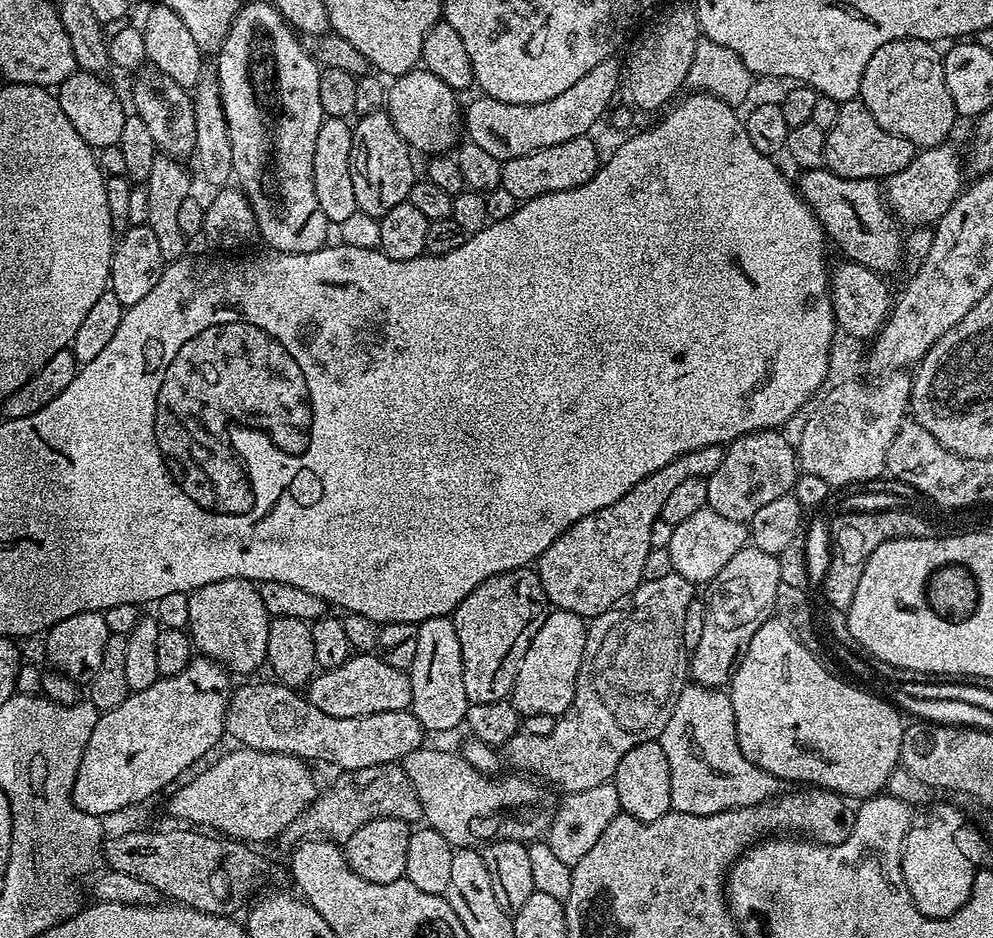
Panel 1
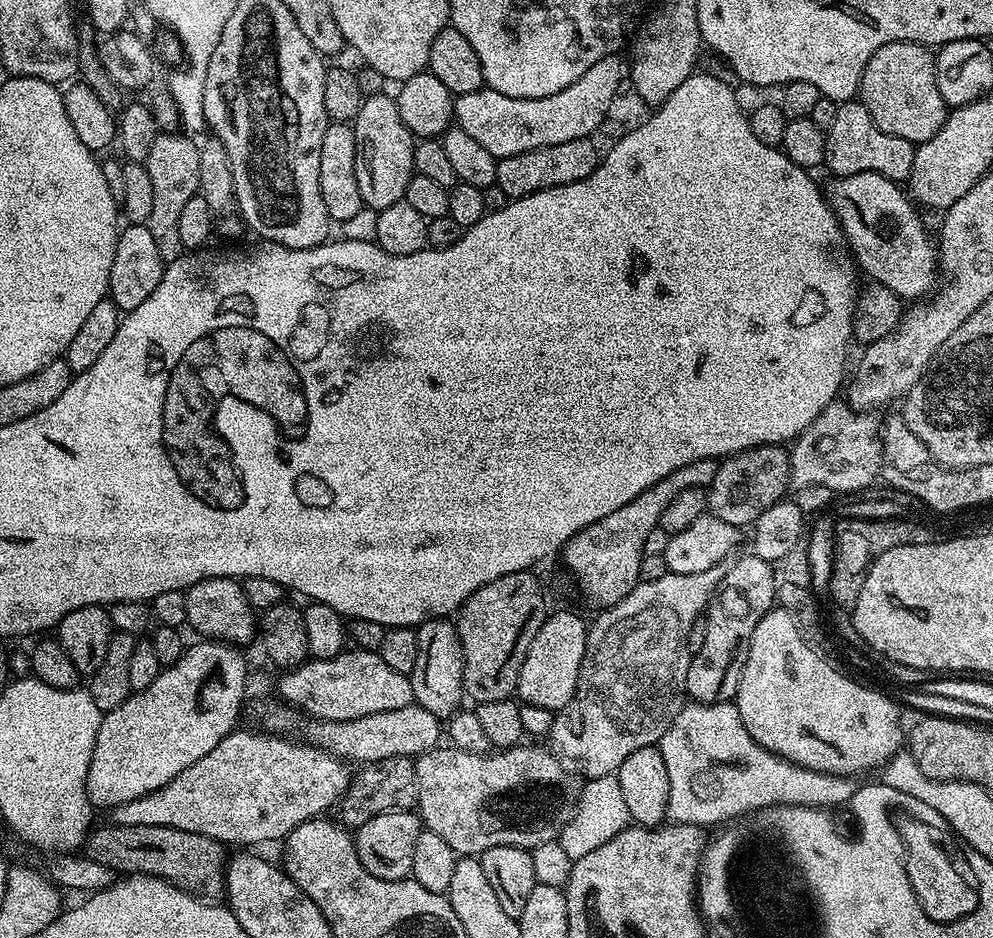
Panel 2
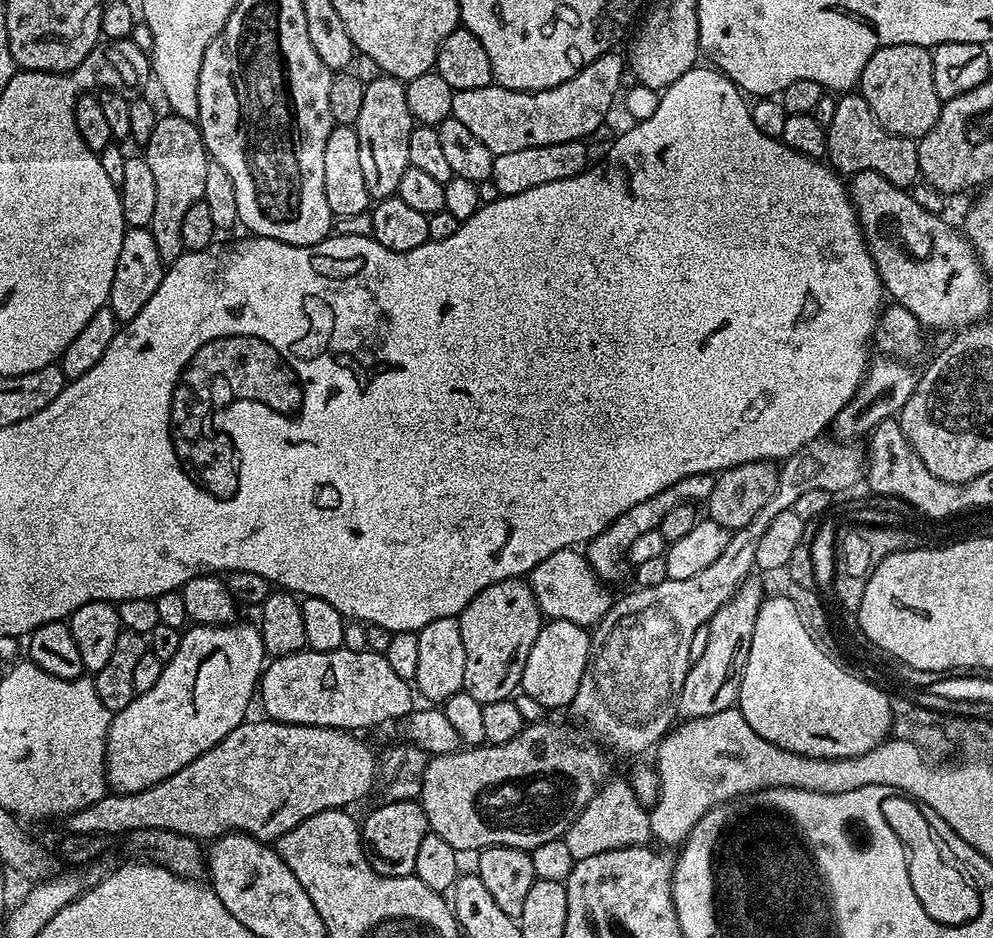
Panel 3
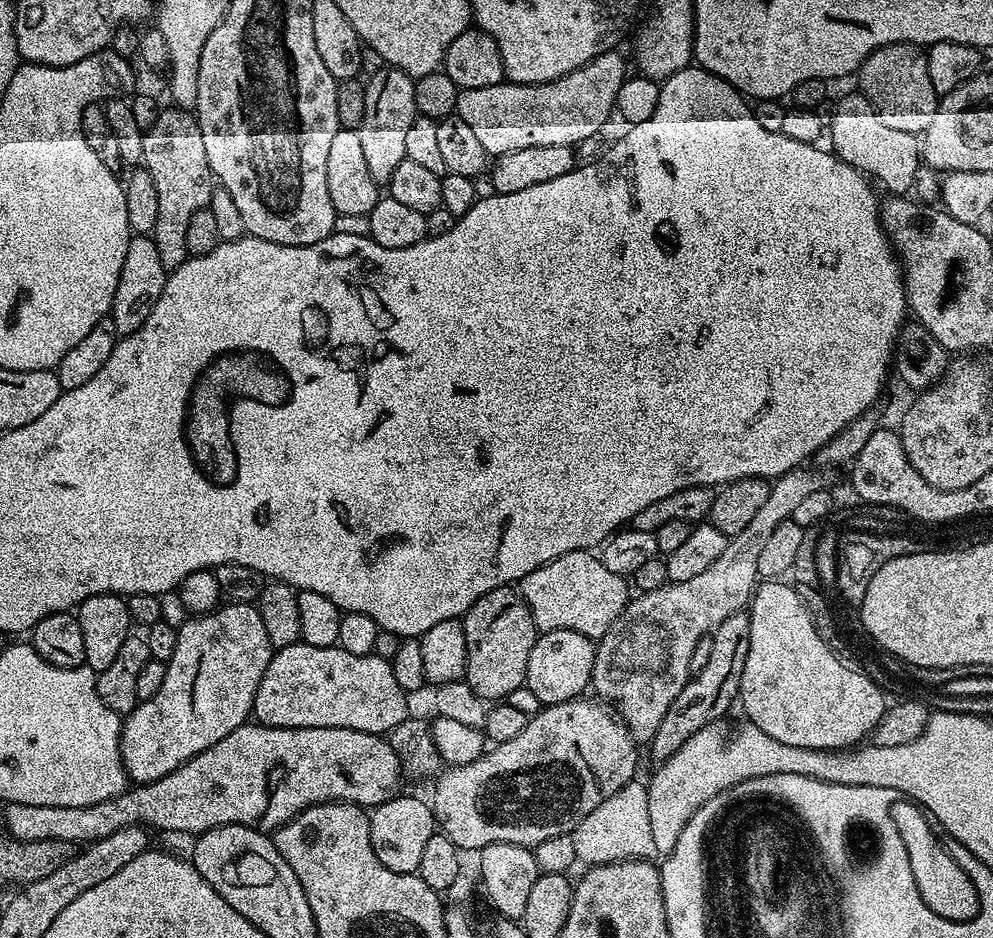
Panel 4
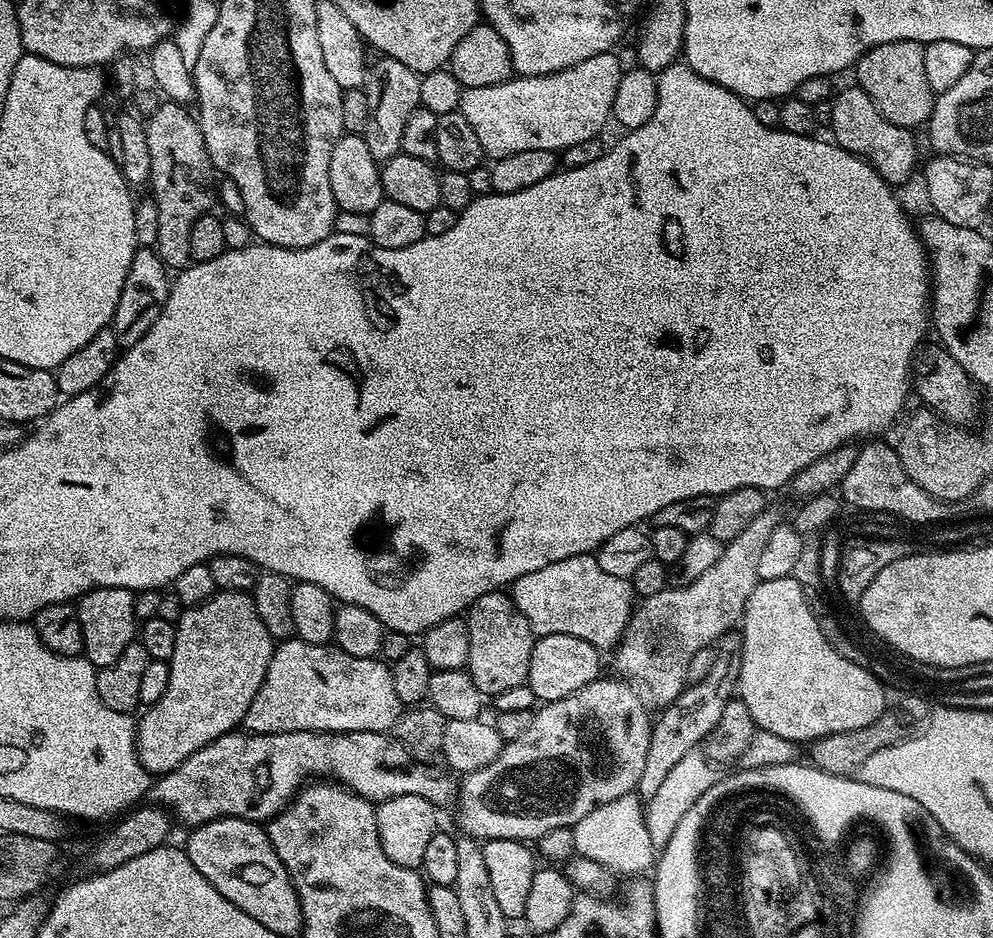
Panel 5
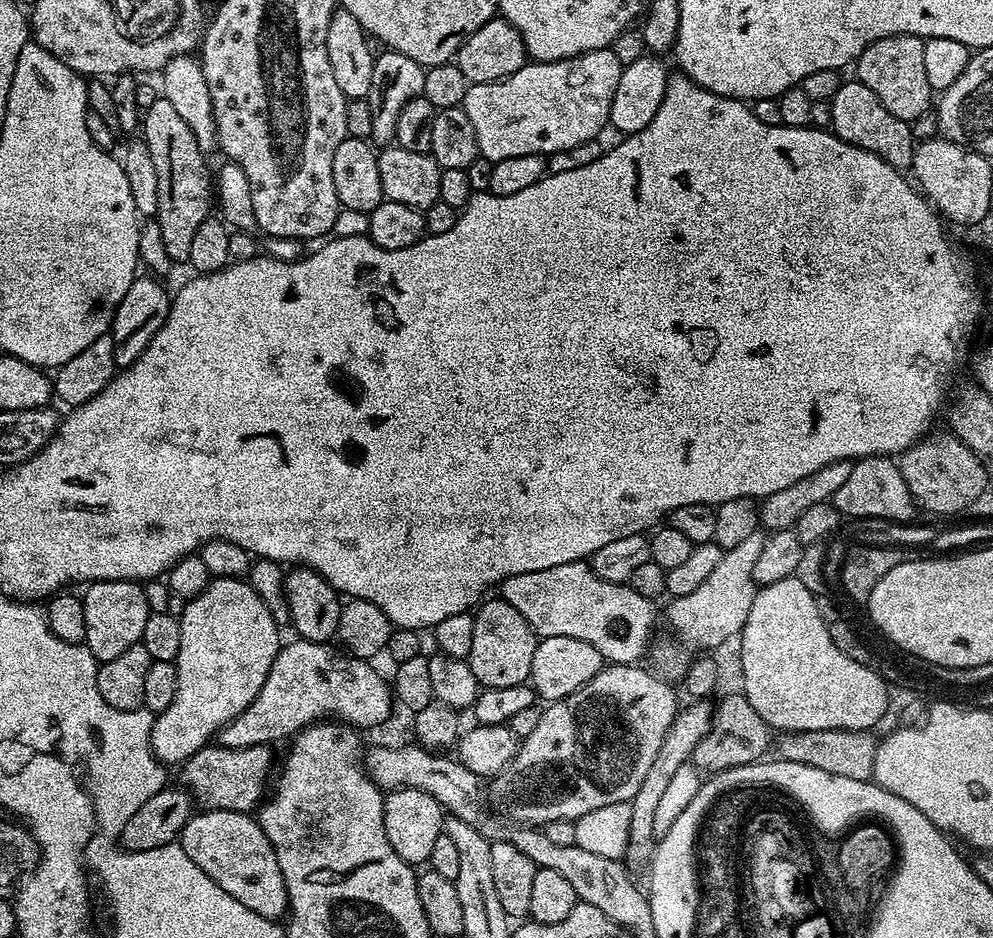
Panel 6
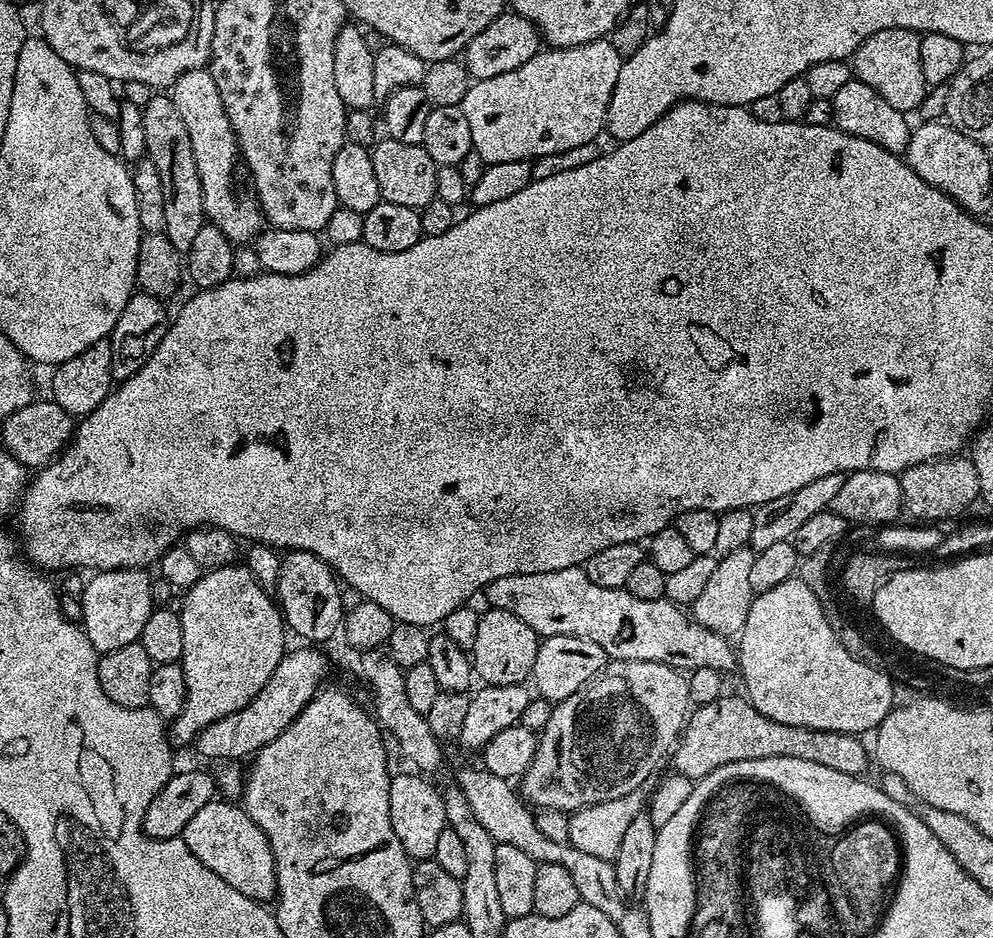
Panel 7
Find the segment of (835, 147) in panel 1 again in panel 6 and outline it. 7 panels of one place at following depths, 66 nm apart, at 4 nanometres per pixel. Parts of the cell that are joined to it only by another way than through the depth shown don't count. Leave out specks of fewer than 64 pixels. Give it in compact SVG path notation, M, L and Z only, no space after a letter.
M855 78L845 79L831 102L831 131L838 138L862 150L870 150L870 154L878 154L878 158L882 158L882 162L890 162L890 166L901 170L911 169L917 146L917 141L912 136L912 124L902 118L894 118L894 114L890 114L890 110L878 102L878 94L874 94L870 86Z

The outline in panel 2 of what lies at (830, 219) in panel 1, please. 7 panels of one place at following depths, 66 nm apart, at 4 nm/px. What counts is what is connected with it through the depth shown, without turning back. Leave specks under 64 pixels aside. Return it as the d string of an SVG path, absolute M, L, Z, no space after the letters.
M873 172L850 174L831 182L826 188L828 204L840 222L857 269L863 275L865 272L871 283L886 286L901 301L916 302L927 297L933 291L936 268L938 272L938 244L928 237L909 193L897 181Z

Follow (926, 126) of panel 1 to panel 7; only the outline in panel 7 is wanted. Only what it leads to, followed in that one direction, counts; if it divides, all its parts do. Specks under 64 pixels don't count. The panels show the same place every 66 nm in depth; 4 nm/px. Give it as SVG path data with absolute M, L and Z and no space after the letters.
M887 28L878 30L878 34L870 34L862 46L850 57L851 71L855 79L866 82L870 90L878 90L894 110L905 114L917 111L923 98L930 91L926 82L926 74L922 74L921 33L909 28Z

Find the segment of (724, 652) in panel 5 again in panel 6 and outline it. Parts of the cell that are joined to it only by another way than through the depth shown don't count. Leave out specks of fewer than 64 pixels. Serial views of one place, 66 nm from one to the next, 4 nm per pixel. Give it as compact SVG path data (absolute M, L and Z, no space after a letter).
M696 698L679 709L670 726L666 730L666 738L662 738L662 748L658 750L658 756L654 758L654 766L650 766L646 778L642 778L642 786L638 786L638 794L630 801L630 838L626 842L626 850L622 857L622 863L632 874L647 873L652 863L652 856L656 853L658 838L654 834L654 813L662 793L667 789L668 784L673 780L674 774L679 768L685 767L691 761L695 747L702 742L711 728L713 718L713 705L704 698Z

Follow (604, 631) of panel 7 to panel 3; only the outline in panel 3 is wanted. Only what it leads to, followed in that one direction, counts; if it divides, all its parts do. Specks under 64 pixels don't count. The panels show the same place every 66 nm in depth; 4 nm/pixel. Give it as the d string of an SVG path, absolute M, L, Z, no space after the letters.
M563 548L558 554L550 554L550 558L538 562L530 574L530 583L541 617L548 620L565 620L591 629L614 603L614 596L608 593L609 585L592 569L587 555L576 548Z

